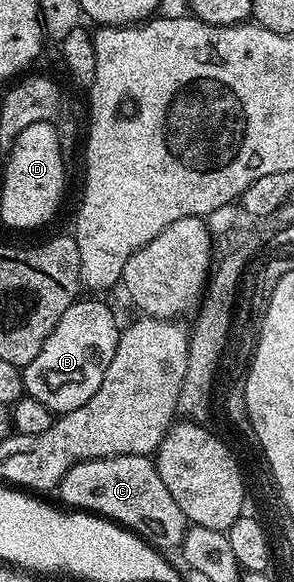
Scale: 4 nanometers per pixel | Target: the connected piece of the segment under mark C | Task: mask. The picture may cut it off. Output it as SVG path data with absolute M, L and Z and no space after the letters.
M117 455L92 461L78 461L59 480L57 494L64 506L106 517L130 529L160 551L178 550L188 527L187 516L177 507L177 499L169 495L169 487L161 483L150 456Z

